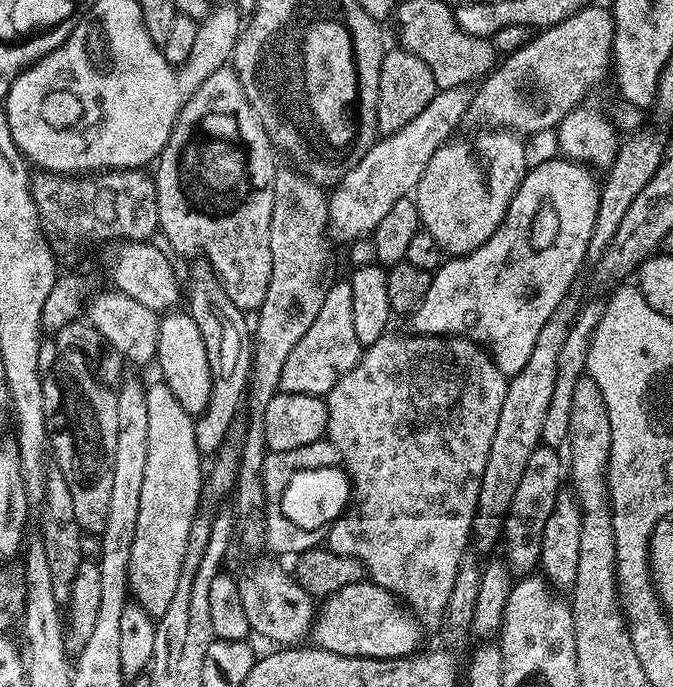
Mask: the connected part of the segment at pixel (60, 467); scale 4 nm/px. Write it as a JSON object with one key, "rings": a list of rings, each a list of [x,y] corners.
{"rings":[[[61,355],[54,362],[54,366],[50,366],[48,372],[43,373],[42,379],[42,398],[44,399],[44,421],[48,427],[48,438],[50,441],[50,456],[56,459],[54,464],[55,471],[61,472],[66,478],[66,486],[70,490],[70,498],[74,502],[74,518],[78,522],[81,533],[84,534],[100,534],[103,527],[106,526],[106,516],[109,513],[110,494],[113,493],[114,479],[114,462],[115,451],[118,441],[118,402],[116,401],[117,393],[111,387],[102,382],[98,382],[91,374],[90,370],[86,370],[86,362],[82,362],[82,358],[74,358],[73,356]]]}

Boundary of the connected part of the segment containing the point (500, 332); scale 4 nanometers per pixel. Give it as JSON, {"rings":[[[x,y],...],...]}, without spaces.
{"rings":[[[557,158],[525,172],[524,181],[518,186],[518,190],[510,202],[504,221],[500,223],[498,230],[494,230],[491,238],[482,246],[478,246],[478,250],[474,250],[466,256],[454,256],[445,259],[440,267],[432,273],[430,290],[426,290],[426,298],[422,298],[422,302],[417,306],[415,312],[411,313],[411,331],[422,336],[465,336],[466,339],[473,340],[475,344],[486,346],[488,355],[492,357],[492,360],[498,366],[498,370],[502,370],[505,378],[516,376],[526,366],[531,351],[534,350],[535,339],[542,331],[542,326],[545,326],[547,319],[557,309],[559,302],[566,297],[567,292],[577,283],[576,275],[579,274],[580,267],[586,264],[588,260],[590,234],[594,230],[594,218],[600,201],[598,180],[595,180],[592,176],[595,176],[593,169],[583,164],[577,164],[576,161],[567,158]]]}

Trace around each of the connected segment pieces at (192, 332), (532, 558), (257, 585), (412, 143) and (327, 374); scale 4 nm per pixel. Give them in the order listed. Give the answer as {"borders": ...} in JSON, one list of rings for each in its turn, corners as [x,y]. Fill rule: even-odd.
{"borders":[[[[169,310],[160,316],[158,326],[158,346],[156,347],[155,367],[160,367],[163,383],[167,384],[170,394],[178,398],[178,406],[193,418],[201,416],[210,402],[212,368],[207,362],[206,345],[202,342],[201,331],[194,318],[187,311]]],[[[536,447],[527,459],[526,468],[518,490],[507,516],[503,519],[502,549],[506,557],[509,572],[513,577],[531,576],[537,571],[542,554],[542,530],[546,530],[546,521],[550,518],[550,510],[554,510],[554,502],[562,490],[560,475],[565,475],[566,464],[560,461],[561,453],[555,448]]],[[[268,558],[268,559],[272,559],[272,560],[256,560],[253,562],[252,564],[252,576],[240,576],[239,579],[237,579],[236,581],[236,585],[238,586],[238,594],[242,594],[242,607],[244,607],[244,609],[246,609],[246,622],[250,622],[250,626],[252,627],[252,632],[255,633],[255,635],[260,635],[260,636],[265,636],[266,639],[268,640],[273,640],[273,645],[276,646],[296,646],[299,645],[301,643],[300,640],[305,637],[307,637],[309,635],[309,633],[311,633],[312,630],[312,626],[314,623],[314,597],[308,593],[308,591],[306,591],[305,588],[303,588],[303,586],[301,586],[298,581],[296,580],[295,575],[293,575],[293,573],[291,571],[288,572],[286,569],[283,568],[281,563],[281,561],[279,559],[276,558]]],[[[467,83],[437,90],[430,106],[426,106],[426,110],[422,110],[414,122],[406,122],[402,130],[377,139],[372,148],[366,150],[362,162],[347,172],[329,193],[328,234],[331,239],[334,237],[347,242],[371,234],[394,202],[415,193],[416,184],[422,178],[430,158],[453,135],[451,132],[461,127],[472,94],[473,89]]],[[[341,278],[333,288],[324,293],[322,310],[318,310],[318,318],[314,318],[314,326],[302,334],[298,346],[290,350],[290,358],[282,366],[280,375],[280,391],[294,394],[310,394],[327,397],[328,391],[342,377],[354,370],[360,360],[362,346],[354,335],[354,313],[350,299],[350,286],[347,279]]]]}

